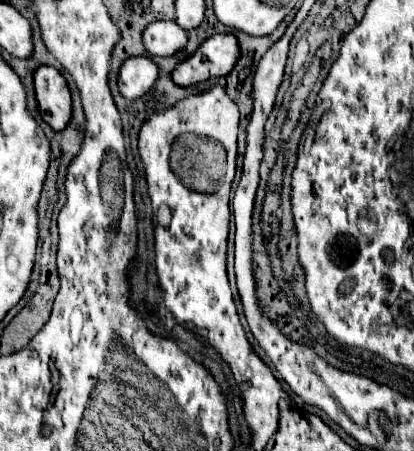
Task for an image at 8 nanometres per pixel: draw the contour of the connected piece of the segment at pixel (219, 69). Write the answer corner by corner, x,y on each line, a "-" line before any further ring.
216,33
208,37
192,57
176,65
172,79
180,87
190,87
212,77
224,77
234,69
238,57
238,37
232,33

